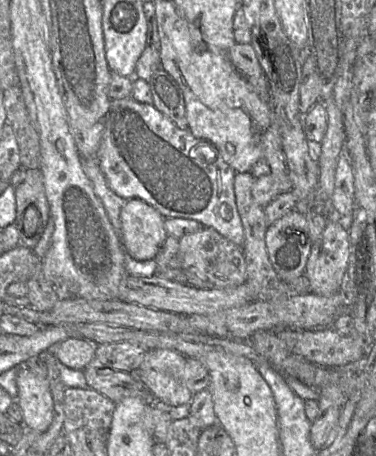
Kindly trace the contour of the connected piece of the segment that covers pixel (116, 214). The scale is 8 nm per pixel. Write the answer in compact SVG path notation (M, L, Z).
M81 157L81 164L87 178L90 180L96 196L100 199L114 230L121 238L120 212L127 203L127 199L118 196L108 185L107 180L99 168L96 159Z

